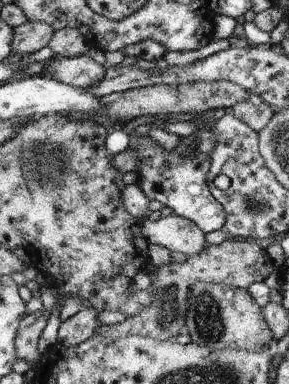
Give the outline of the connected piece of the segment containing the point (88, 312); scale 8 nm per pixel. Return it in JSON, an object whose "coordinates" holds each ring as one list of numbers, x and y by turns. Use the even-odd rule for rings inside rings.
{"coordinates":[[82,307,72,317,60,323,57,330,57,342,63,346,75,346,92,336,100,325,97,320,97,311,92,307]]}

